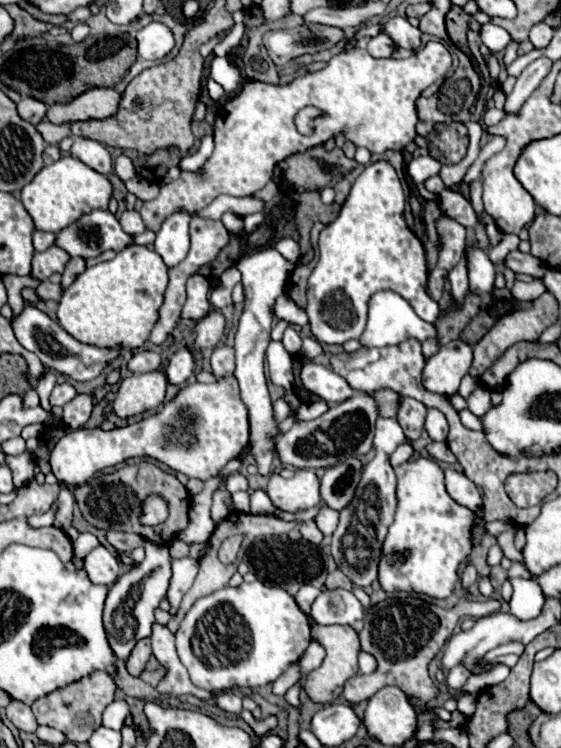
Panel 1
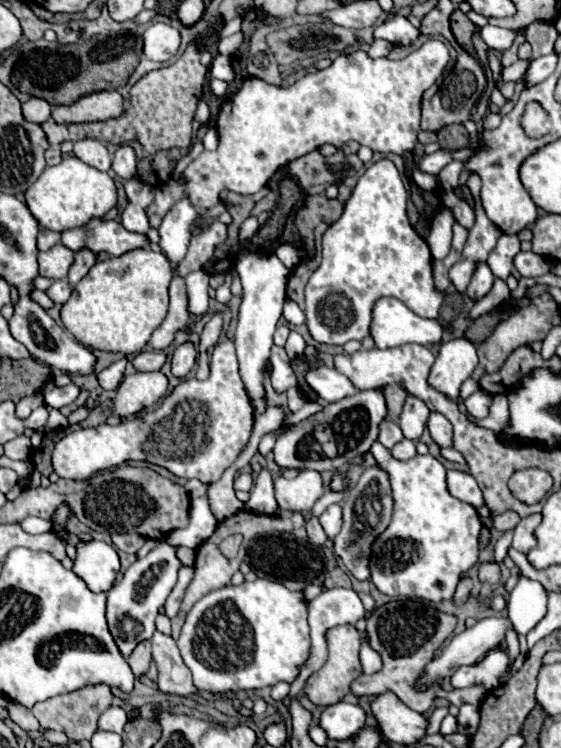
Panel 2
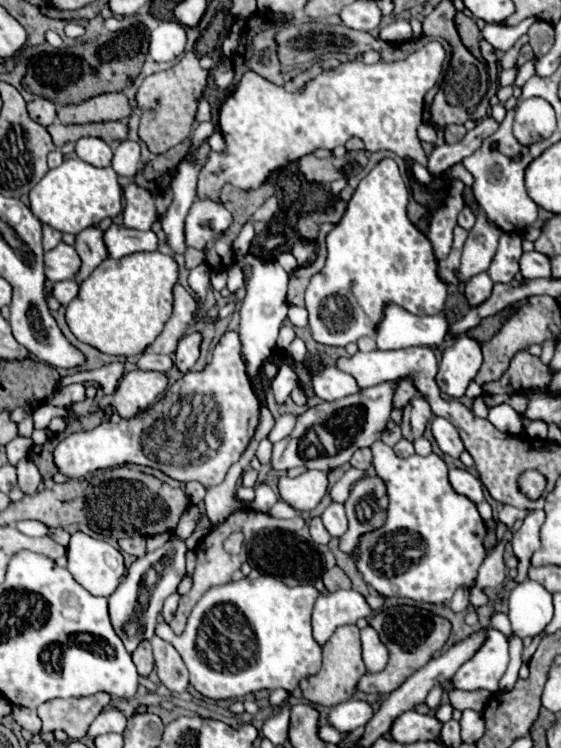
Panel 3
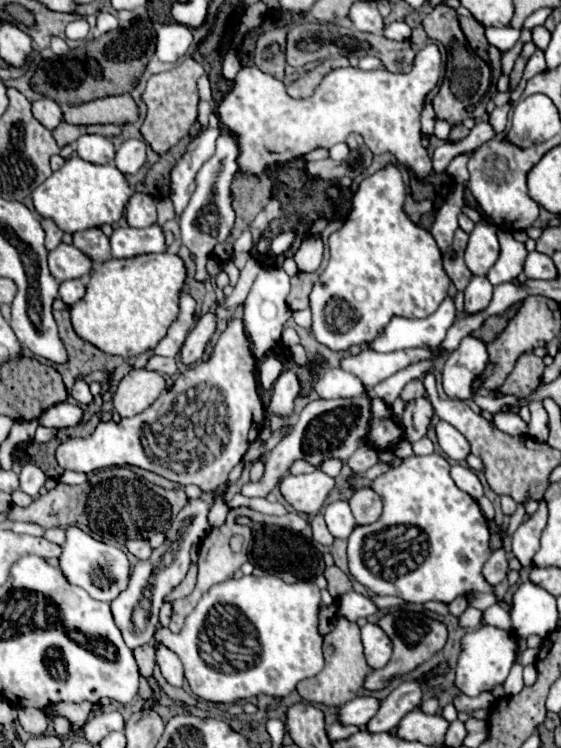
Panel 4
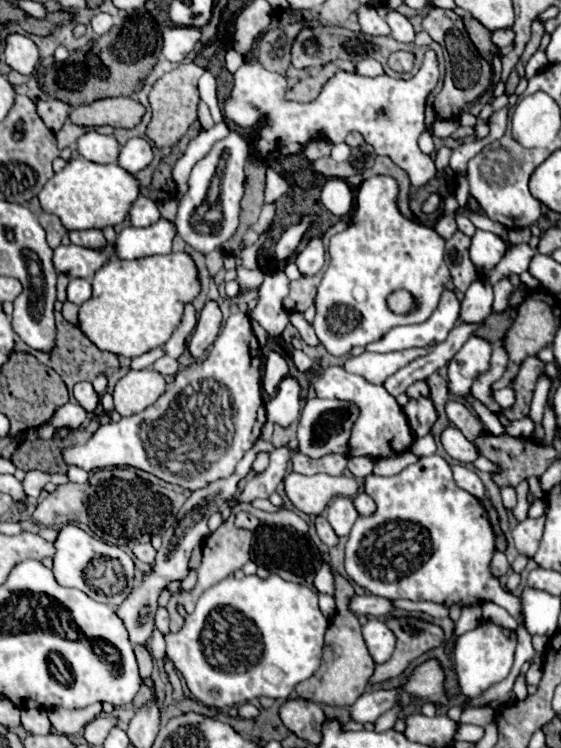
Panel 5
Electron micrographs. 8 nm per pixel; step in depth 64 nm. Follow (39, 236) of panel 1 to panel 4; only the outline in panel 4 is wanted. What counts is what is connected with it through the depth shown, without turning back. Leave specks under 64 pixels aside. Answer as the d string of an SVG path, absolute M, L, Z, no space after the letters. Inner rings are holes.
M40 220L40 224L42 224L42 228L44 228L44 232L46 232L46 248L48 250L54 250L60 242L62 242L62 230L60 228L56 228L56 224L54 224L54 220Z

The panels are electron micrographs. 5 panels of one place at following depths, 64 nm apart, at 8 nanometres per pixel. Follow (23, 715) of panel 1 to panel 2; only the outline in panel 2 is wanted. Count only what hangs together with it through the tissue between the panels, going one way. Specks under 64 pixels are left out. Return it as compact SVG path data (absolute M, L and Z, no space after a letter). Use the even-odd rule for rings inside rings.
M10 702L10 704L8 704L8 712L10 712L10 718L12 718L22 730L26 730L26 732L36 732L36 730L40 730L40 724L38 724L36 716L34 716L28 708L24 708L22 704Z

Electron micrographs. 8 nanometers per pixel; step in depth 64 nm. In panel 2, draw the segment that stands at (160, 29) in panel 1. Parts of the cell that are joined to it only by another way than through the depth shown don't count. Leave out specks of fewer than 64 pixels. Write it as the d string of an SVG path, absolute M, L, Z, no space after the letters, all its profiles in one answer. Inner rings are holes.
M152 24L144 32L144 56L156 62L168 62L180 48L180 30L170 24Z

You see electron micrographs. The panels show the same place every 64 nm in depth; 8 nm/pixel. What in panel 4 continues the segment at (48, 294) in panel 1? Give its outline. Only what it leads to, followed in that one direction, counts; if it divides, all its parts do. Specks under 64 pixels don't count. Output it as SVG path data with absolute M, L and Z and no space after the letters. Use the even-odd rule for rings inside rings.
M66 280L60 284L60 298L64 300L64 304L76 304L76 300L84 296L84 292L86 292L84 280Z

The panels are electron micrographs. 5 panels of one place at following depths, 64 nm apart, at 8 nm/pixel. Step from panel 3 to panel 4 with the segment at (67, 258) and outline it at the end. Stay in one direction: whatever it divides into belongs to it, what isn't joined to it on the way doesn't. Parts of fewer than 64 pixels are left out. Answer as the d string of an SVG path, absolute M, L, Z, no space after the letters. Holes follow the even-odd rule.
M60 244L48 254L48 266L60 282L70 278L88 278L92 272L90 256L84 256L84 252L68 244Z

